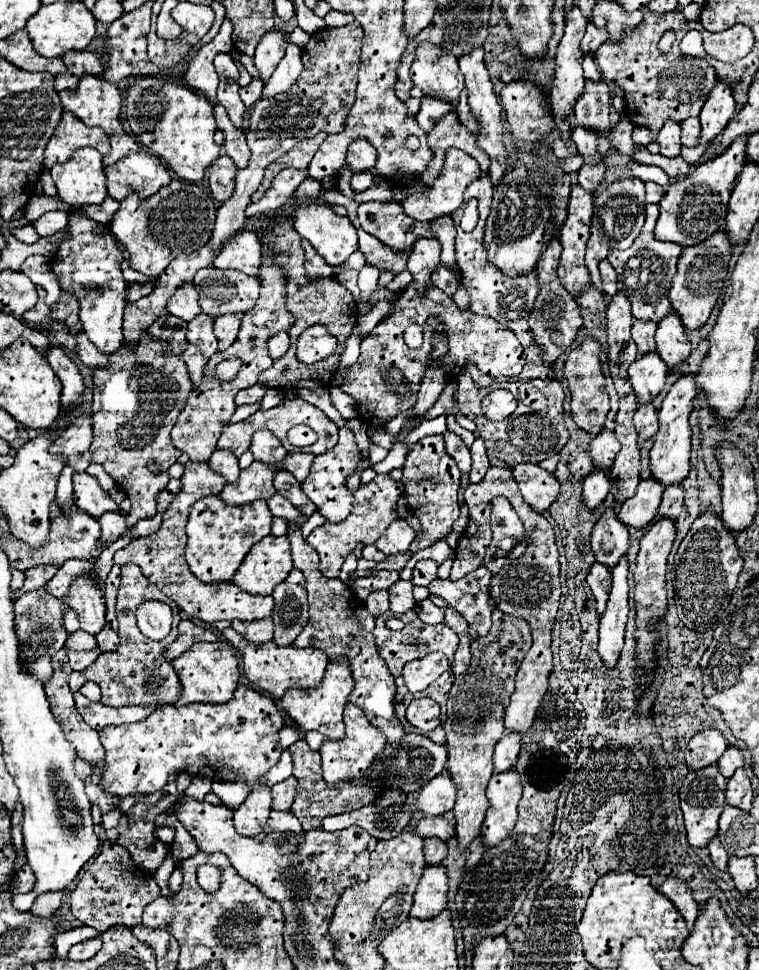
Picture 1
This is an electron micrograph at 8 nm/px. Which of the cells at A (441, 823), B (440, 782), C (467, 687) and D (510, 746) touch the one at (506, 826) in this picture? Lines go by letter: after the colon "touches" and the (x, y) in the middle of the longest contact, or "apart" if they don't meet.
A: apart
B: apart
C: touches (487, 801)
D: touches (505, 770)

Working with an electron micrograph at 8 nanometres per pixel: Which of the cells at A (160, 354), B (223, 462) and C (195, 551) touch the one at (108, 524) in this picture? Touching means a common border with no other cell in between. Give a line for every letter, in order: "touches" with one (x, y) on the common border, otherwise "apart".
A: touches (120, 535)
B: apart
C: apart

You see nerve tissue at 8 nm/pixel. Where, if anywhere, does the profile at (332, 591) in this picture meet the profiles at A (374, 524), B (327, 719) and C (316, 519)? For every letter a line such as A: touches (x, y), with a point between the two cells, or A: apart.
A: touches (319, 561)
B: touches (351, 672)
C: touches (301, 532)

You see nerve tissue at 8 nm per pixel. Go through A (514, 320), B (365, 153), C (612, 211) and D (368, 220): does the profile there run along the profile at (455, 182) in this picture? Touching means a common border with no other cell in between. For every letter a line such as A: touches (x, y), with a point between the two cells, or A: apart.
A: touches (463, 194)
B: apart
C: apart
D: touches (411, 217)

